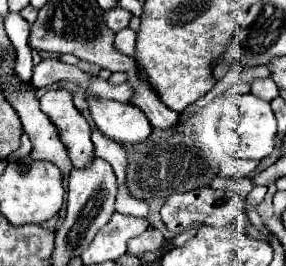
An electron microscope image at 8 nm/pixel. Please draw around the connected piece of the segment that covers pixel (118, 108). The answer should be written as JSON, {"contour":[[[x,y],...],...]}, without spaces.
{"contour":[[[95,100],[89,104],[95,126],[111,140],[135,144],[151,134],[145,114],[133,104],[117,104],[113,100]]]}

